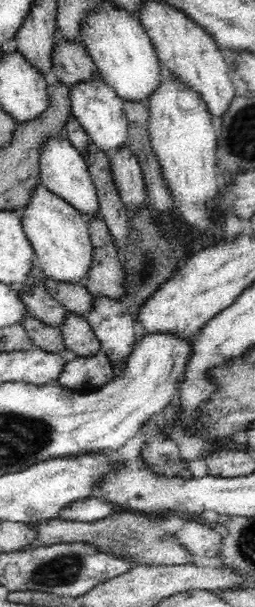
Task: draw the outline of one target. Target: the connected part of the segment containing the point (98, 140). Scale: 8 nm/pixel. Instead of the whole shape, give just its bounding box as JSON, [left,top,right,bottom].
[63,74,129,158]

